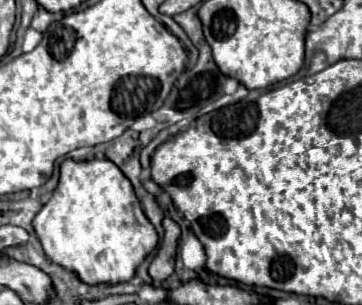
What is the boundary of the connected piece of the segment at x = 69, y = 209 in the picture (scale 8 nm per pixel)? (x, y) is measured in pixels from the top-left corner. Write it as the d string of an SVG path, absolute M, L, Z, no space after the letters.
M64 159L60 165L60 181L50 201L36 213L32 227L44 247L44 253L60 267L74 271L86 283L124 283L136 273L136 267L158 245L158 233L142 211L128 177L110 159L72 161Z

